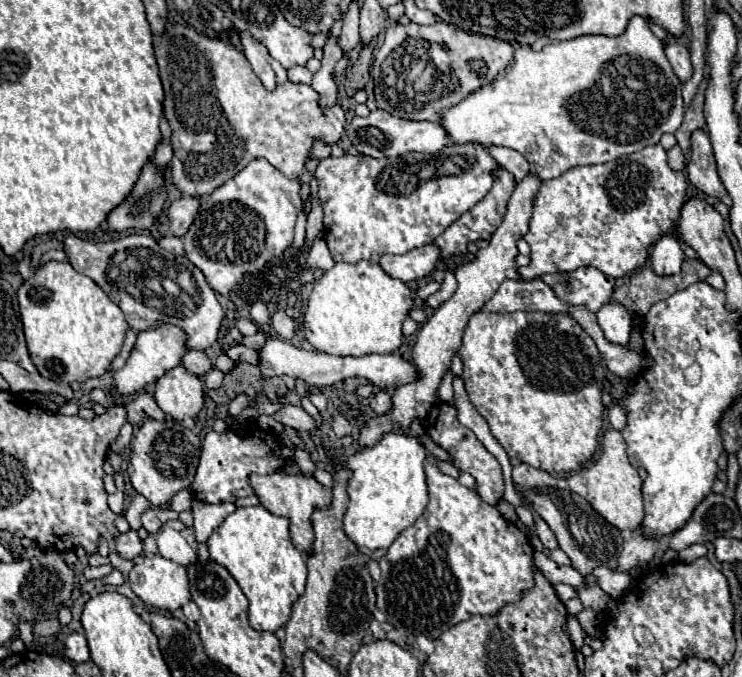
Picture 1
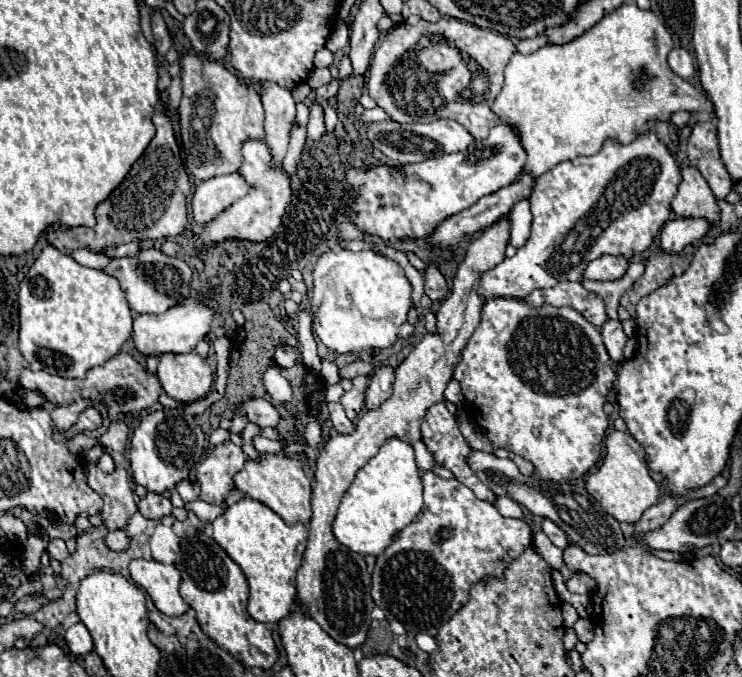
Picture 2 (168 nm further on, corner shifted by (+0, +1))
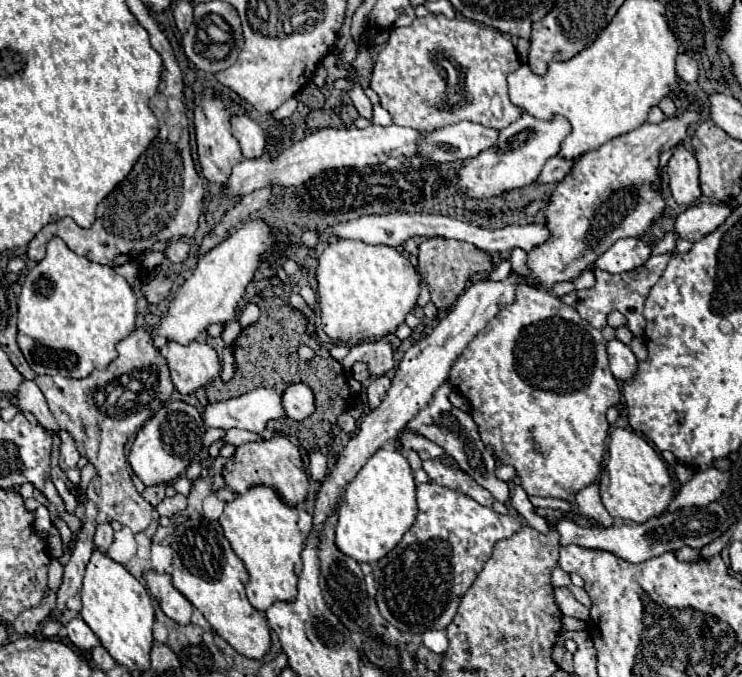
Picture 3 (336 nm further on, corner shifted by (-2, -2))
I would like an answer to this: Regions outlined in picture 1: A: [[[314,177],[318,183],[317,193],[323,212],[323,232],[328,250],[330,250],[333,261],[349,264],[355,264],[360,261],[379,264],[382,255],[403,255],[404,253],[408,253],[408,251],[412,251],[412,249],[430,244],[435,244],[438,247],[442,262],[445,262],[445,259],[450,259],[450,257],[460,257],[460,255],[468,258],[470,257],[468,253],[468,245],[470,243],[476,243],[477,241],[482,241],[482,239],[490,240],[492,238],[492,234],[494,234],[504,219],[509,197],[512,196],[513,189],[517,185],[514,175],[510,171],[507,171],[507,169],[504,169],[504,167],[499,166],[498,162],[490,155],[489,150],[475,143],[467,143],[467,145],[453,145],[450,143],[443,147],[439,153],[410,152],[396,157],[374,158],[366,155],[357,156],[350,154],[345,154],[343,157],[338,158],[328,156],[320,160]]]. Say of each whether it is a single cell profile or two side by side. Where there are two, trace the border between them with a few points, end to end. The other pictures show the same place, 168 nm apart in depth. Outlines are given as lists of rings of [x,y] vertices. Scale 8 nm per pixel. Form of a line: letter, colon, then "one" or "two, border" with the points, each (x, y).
A: two, border (498, 165), (494, 169), (494, 179), (488, 192), (481, 200), (454, 220), (433, 243)

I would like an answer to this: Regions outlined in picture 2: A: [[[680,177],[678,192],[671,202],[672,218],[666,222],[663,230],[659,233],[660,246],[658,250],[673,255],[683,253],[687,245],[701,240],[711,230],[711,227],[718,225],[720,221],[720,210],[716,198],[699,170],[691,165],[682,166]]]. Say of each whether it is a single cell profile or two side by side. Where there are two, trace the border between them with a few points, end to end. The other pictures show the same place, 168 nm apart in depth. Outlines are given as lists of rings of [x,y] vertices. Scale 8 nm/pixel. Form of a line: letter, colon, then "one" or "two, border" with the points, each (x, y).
A: two, border (672, 216), (700, 216), (707, 219), (712, 225)

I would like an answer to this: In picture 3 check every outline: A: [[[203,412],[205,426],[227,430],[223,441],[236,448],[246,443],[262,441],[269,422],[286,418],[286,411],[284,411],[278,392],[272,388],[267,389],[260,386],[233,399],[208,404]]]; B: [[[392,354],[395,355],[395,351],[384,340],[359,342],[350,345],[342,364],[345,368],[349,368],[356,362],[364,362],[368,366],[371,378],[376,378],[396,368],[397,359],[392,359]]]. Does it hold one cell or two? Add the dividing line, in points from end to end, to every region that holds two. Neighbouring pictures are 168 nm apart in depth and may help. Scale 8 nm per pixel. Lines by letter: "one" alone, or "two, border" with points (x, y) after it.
A: two, border (226, 429), (236, 427), (263, 434)
B: one

